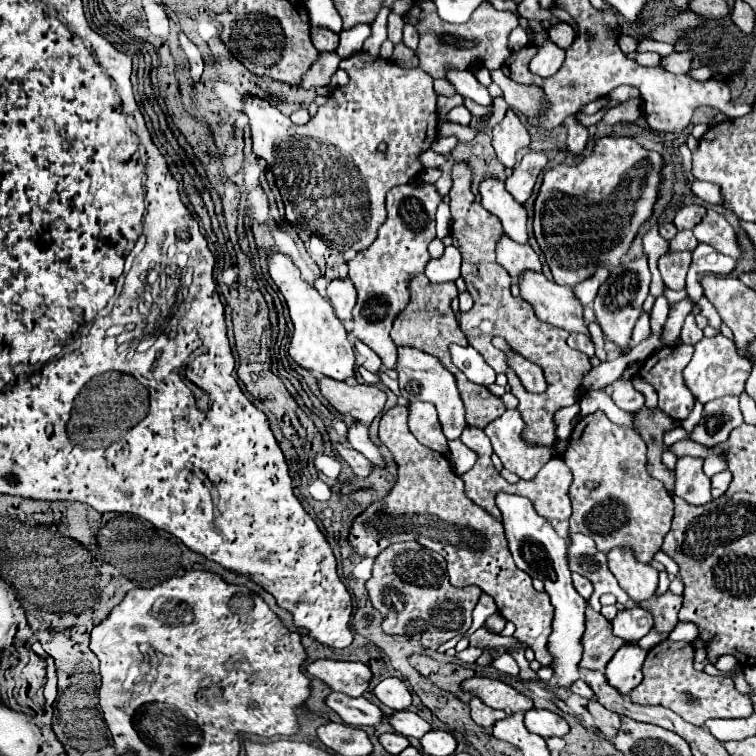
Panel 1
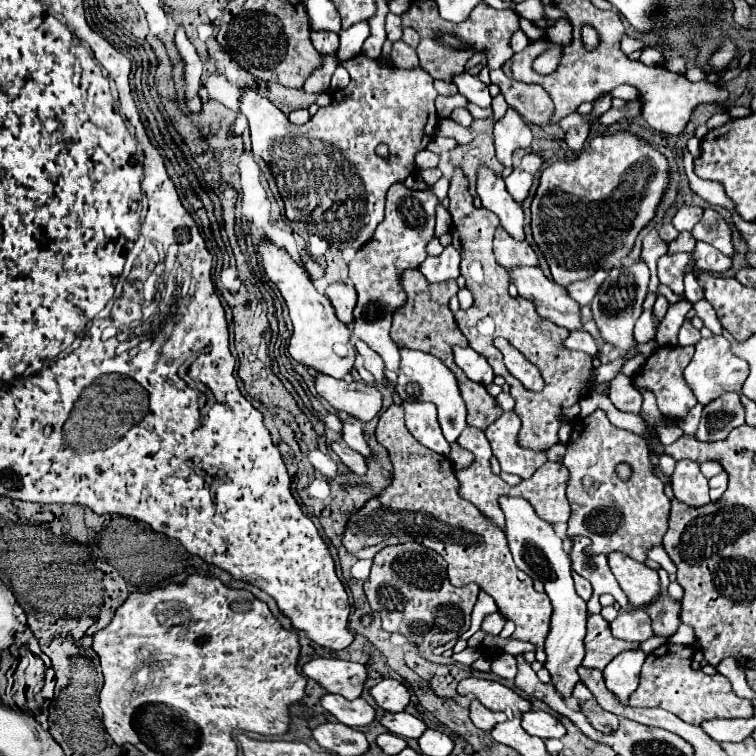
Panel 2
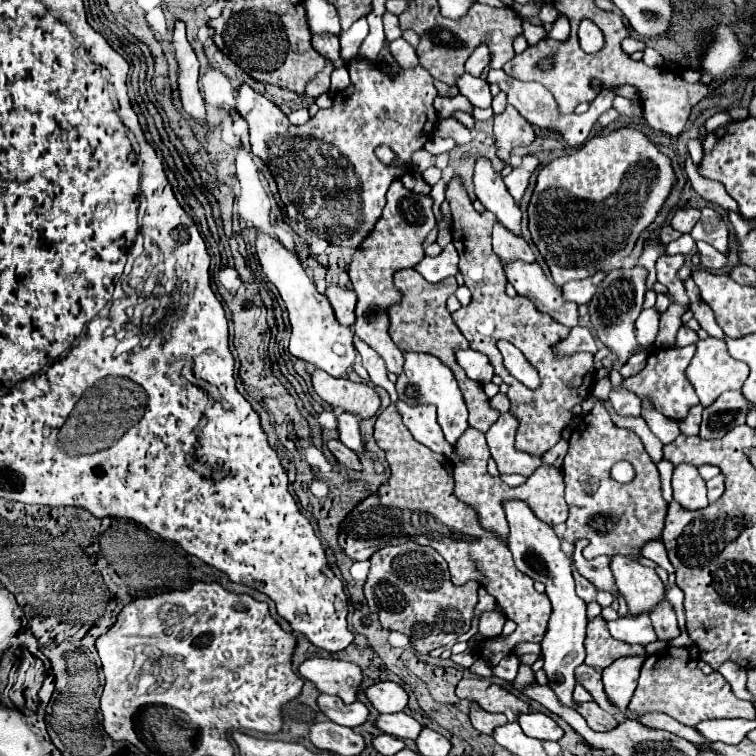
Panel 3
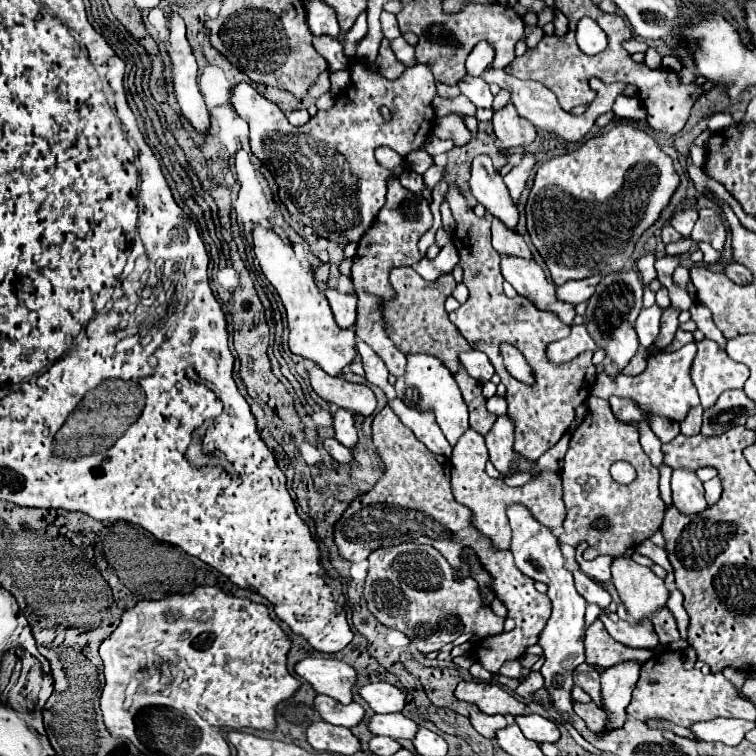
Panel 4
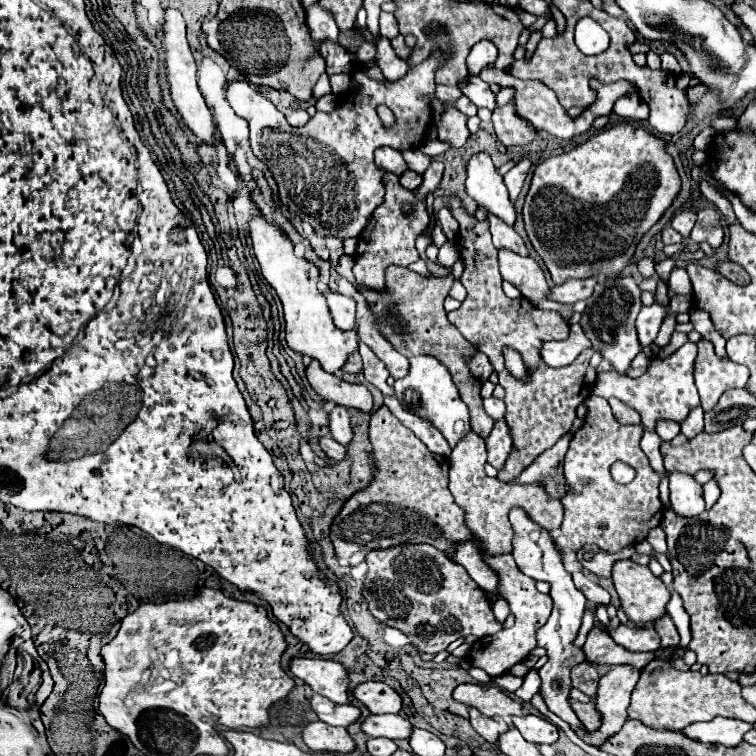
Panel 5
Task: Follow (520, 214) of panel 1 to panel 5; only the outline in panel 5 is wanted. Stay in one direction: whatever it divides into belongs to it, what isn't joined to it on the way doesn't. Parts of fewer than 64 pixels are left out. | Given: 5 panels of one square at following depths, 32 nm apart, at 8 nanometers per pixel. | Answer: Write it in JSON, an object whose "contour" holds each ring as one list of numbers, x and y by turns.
{"contour":[[474,154,466,166,466,174,466,190,478,202,478,206,486,208,490,214,498,216,508,226,514,226,516,208,510,202,502,176,494,168,490,156]]}

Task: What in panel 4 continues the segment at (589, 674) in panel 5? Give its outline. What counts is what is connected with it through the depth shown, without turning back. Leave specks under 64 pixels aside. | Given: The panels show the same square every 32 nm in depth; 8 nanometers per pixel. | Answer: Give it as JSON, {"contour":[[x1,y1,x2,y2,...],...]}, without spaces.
{"contour":[[586,662,580,664,574,672,574,684,580,686,584,692,592,696,592,700,602,706,602,694,600,694,600,672,594,666,588,666]]}

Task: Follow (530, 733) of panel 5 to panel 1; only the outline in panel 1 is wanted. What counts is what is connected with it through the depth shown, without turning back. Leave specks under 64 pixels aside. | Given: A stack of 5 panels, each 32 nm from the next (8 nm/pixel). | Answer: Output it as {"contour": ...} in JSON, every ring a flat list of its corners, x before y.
{"contour":[[528,710,524,716,524,724,528,726,528,730,540,734,542,738,566,736,570,730,568,722,560,714,550,710]]}

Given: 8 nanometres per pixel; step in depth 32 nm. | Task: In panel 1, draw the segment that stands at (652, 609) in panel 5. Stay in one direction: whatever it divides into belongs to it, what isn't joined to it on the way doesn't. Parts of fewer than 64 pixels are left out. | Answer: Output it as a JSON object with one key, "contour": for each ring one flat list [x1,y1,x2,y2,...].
{"contour":[[626,546,612,548,608,552,610,572,616,576,620,588,634,600,642,602,654,596,658,586,658,570,636,560,634,552]]}

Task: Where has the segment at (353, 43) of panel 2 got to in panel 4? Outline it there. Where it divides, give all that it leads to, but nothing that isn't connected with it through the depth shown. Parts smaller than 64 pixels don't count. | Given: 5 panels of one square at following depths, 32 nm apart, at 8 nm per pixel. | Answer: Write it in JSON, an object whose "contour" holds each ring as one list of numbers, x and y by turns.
{"contour":[[360,14,358,22,348,30,344,32,344,38,342,38,342,46,344,46,344,56,346,58,354,58,356,56,356,48,360,44,360,40,368,34,368,24,366,24,366,14]]}

